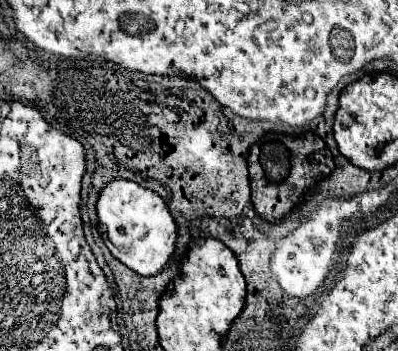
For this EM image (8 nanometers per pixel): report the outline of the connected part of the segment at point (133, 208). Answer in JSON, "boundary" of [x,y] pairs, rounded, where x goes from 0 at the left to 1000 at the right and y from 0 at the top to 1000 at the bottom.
{"boundary":[[[286,507],[251,541],[241,604],[246,661],[281,729],[296,735],[307,752],[357,786],[387,786],[427,746],[447,672],[447,644],[427,615],[422,587],[392,547],[332,513]]]}

